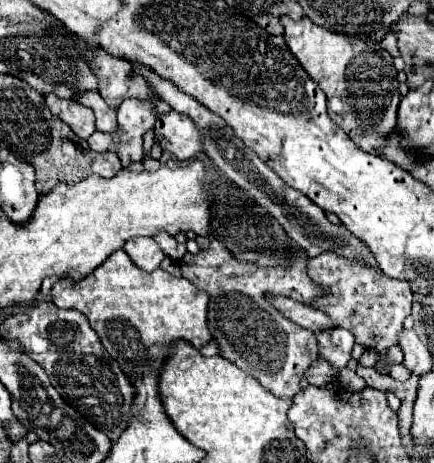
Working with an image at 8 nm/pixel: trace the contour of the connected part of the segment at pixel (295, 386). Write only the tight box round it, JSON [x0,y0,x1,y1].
[179,241,323,399]

